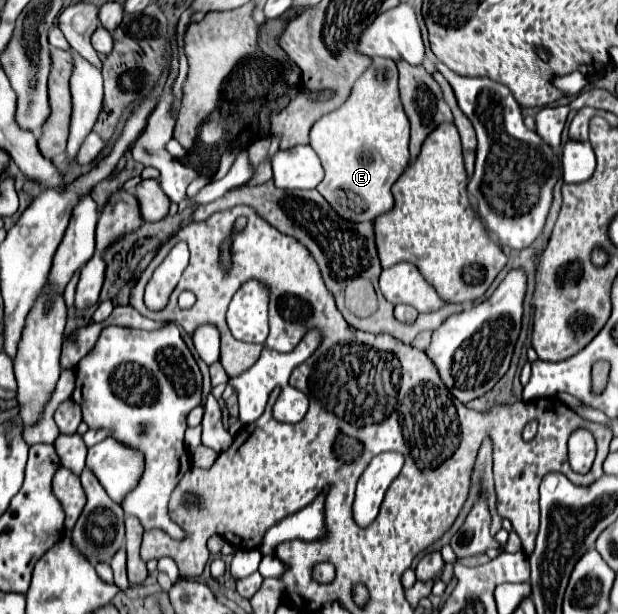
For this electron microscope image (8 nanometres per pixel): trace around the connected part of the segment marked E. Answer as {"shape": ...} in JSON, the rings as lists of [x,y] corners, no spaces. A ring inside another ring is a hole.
{"shape":[[[374,57],[372,65],[354,83],[350,97],[336,111],[322,115],[312,125],[310,147],[320,157],[326,173],[316,189],[342,219],[354,223],[376,219],[394,205],[390,187],[410,161],[408,137],[410,123],[398,95],[396,63]]]}

